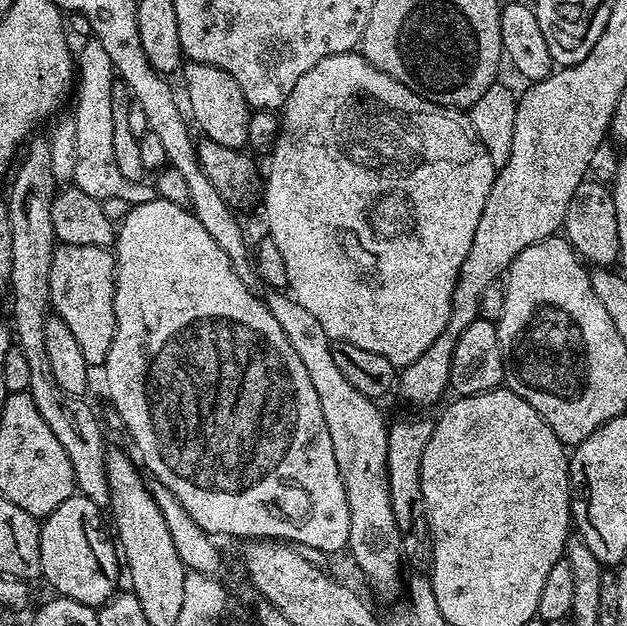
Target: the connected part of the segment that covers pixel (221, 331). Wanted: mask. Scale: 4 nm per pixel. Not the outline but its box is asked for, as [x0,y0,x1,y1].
[105,197,349,551]

